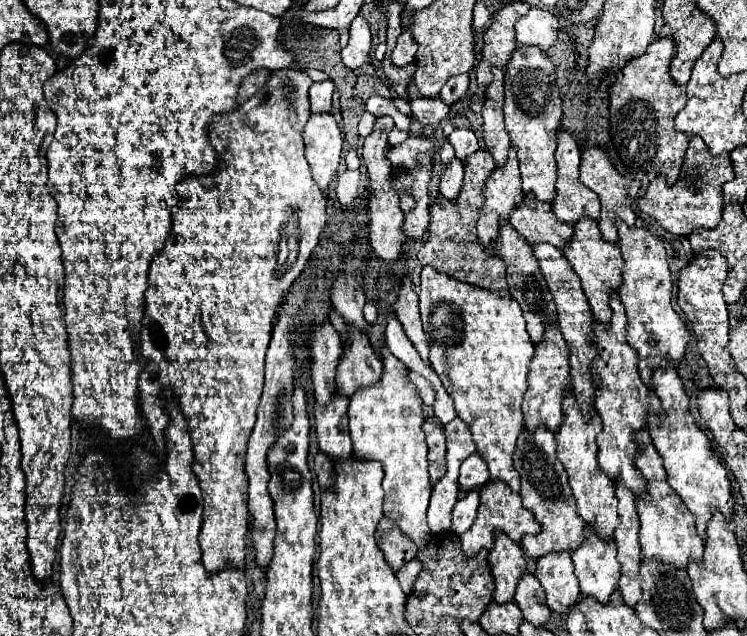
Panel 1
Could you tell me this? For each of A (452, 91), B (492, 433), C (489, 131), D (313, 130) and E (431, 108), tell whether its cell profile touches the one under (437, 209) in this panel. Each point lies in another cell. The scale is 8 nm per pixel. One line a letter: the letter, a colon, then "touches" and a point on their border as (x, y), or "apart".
A: apart
B: touches (465, 281)
C: touches (492, 157)
D: apart
E: apart

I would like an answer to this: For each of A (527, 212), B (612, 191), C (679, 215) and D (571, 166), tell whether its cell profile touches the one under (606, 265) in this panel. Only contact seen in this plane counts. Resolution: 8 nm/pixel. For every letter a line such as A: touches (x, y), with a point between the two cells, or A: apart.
A: touches (570, 238)
B: touches (602, 236)
C: apart
D: touches (583, 217)

